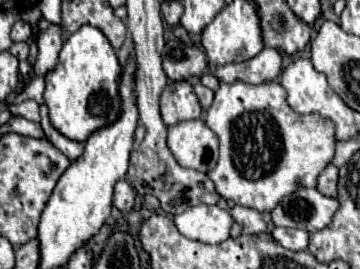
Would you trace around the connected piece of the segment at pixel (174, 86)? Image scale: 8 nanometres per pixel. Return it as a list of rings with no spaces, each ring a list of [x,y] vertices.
[[[169,81],[161,93],[161,115],[165,125],[199,119],[203,109],[189,81]]]

